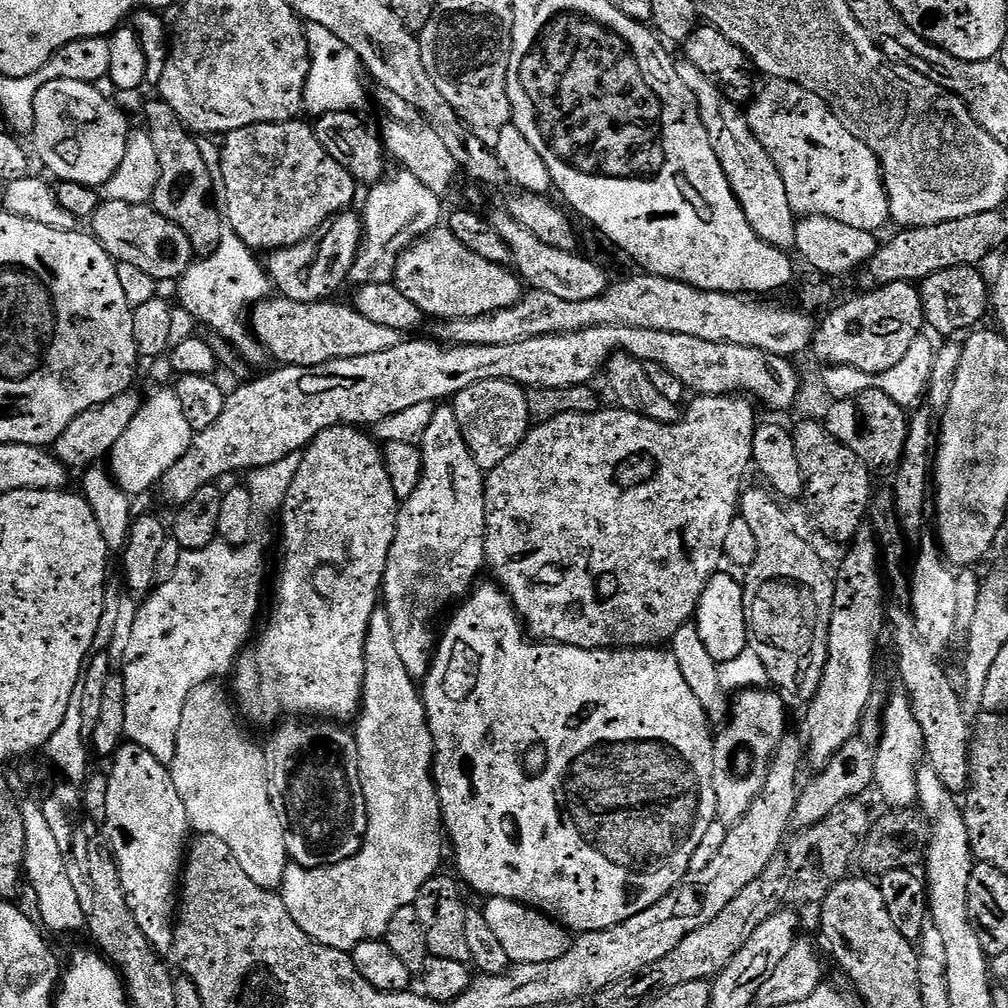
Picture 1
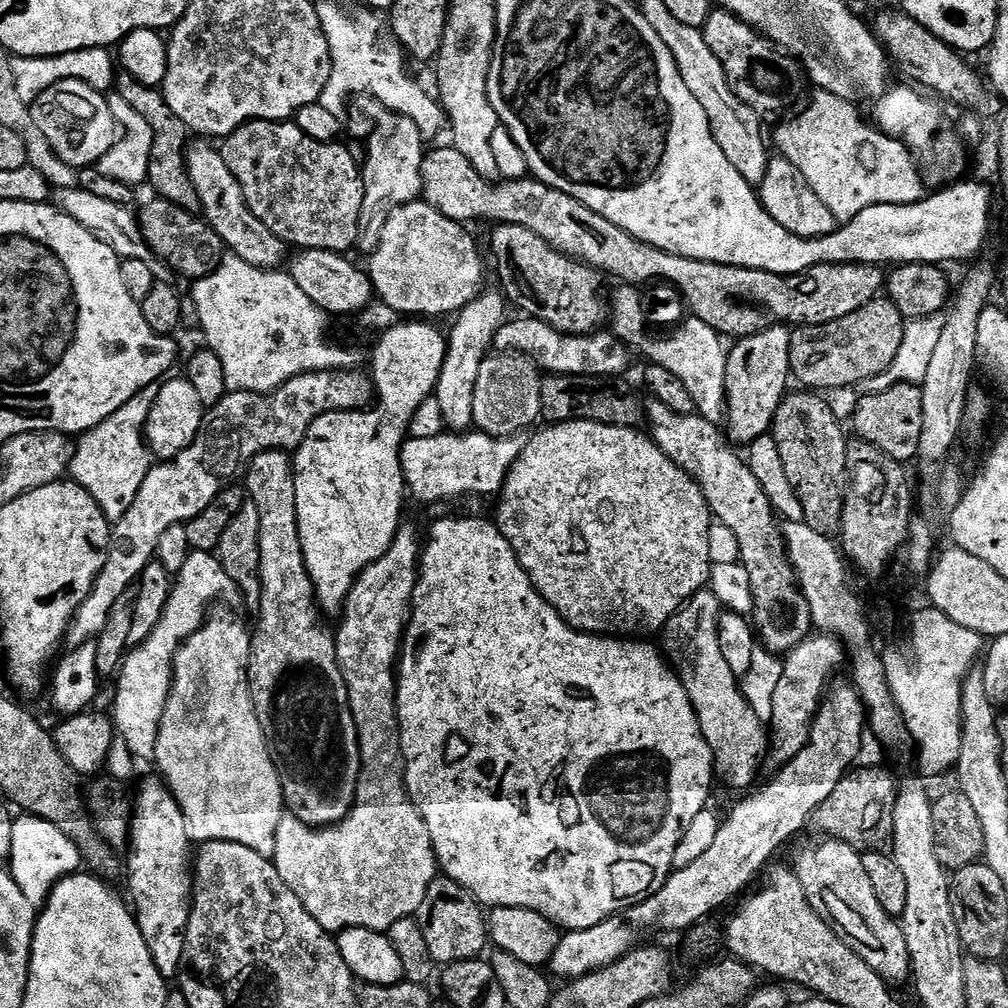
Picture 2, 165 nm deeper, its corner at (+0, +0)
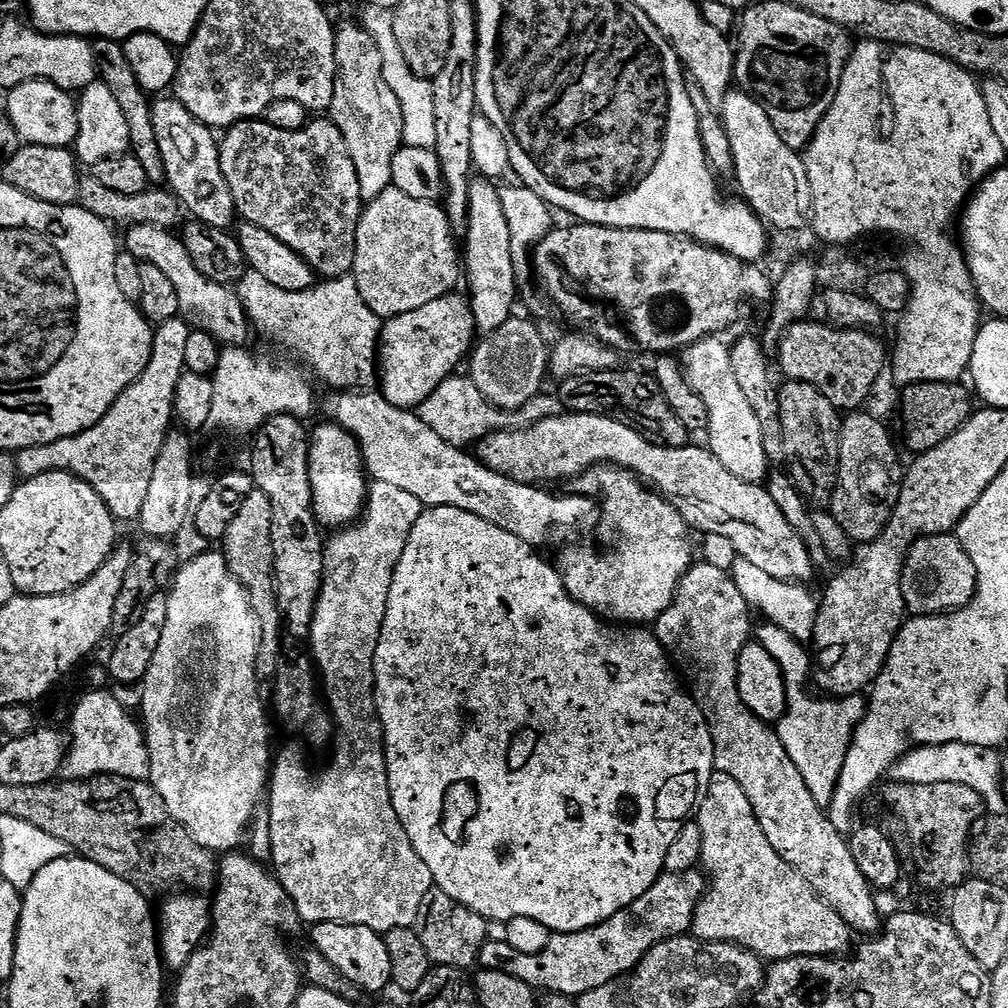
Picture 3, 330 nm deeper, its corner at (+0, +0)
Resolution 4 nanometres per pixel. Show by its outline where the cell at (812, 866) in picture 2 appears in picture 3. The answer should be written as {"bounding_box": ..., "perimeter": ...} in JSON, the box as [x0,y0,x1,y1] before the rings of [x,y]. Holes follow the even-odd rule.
{"bounding_box":[654,562,882,933],"perimeter":[[[696,562],[680,579],[670,606],[654,621],[654,635],[668,653],[679,675],[686,681],[692,699],[699,704],[701,712],[708,719],[708,729],[714,742],[715,771],[730,774],[730,778],[734,778],[734,782],[746,790],[746,798],[750,798],[750,806],[754,806],[754,814],[762,826],[762,834],[766,834],[766,842],[770,842],[780,857],[794,866],[794,870],[798,870],[806,882],[810,882],[812,889],[848,923],[853,933],[879,933],[882,917],[876,908],[874,890],[866,878],[862,878],[862,870],[858,870],[858,865],[854,863],[854,854],[850,854],[845,833],[834,830],[827,811],[820,808],[818,802],[814,802],[810,790],[806,790],[806,782],[802,782],[798,766],[779,740],[777,729],[758,719],[738,694],[738,658],[750,640],[748,612],[750,613],[750,605],[744,599],[742,590],[738,590],[732,572],[723,572],[718,570],[718,566]]]}

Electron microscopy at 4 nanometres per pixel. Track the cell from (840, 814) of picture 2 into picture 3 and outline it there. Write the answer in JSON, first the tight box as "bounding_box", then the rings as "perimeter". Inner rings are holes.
{"bounding_box":[888,782,985,890],"perimeter":[[[934,782],[933,784],[889,783],[888,808],[896,815],[904,831],[902,856],[914,871],[920,872],[920,884],[924,888],[951,890],[964,883],[969,875],[968,834],[972,823],[985,811],[983,800],[970,786],[958,782]]]}

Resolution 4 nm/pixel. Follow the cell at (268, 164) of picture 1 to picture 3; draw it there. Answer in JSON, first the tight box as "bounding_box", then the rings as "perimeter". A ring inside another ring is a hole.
{"bounding_box":[219,118,366,280],"perimeter":[[[257,118],[239,120],[223,136],[219,141],[220,165],[237,213],[244,216],[247,223],[270,230],[278,242],[286,242],[290,250],[306,258],[317,277],[337,280],[340,276],[349,275],[356,257],[360,213],[366,202],[360,197],[358,170],[354,170],[354,162],[340,127],[328,118],[312,118],[298,130],[278,130],[262,118]]]}

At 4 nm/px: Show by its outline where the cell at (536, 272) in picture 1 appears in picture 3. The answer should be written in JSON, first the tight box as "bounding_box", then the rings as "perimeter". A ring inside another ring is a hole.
{"bounding_box":[683,335,770,484],"perimeter":[[[719,335],[704,336],[683,349],[684,377],[690,382],[698,398],[706,402],[708,451],[714,454],[714,458],[718,458],[718,462],[722,462],[722,466],[726,466],[726,470],[730,470],[730,474],[742,478],[742,482],[760,484],[770,472],[770,461],[762,438],[762,426],[758,426],[758,418],[738,386],[734,366],[730,366],[732,351],[729,345],[724,345],[720,339]]]}

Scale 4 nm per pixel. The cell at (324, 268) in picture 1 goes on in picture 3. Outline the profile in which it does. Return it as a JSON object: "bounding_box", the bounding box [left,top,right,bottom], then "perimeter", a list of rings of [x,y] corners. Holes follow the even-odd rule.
{"bounding_box":[152,98,238,229],"perimeter":[[[174,98],[157,99],[152,105],[152,117],[154,118],[154,135],[158,138],[158,150],[162,150],[164,179],[172,195],[180,201],[183,211],[187,215],[189,212],[188,216],[193,221],[200,221],[212,227],[231,229],[232,219],[237,219],[238,213],[234,198],[230,194],[230,186],[226,186],[226,178],[222,174],[220,146],[217,137],[212,137],[215,136],[213,129],[198,122],[194,114],[190,114],[190,110],[186,110],[186,106],[182,106],[182,102]]]}

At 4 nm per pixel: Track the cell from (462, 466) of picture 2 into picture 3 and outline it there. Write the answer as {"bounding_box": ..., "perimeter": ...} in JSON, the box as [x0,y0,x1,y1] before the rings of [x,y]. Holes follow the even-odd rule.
{"bounding_box":[474,412,812,582],"perimeter":[[[568,412],[522,428],[492,432],[475,445],[474,455],[490,470],[509,476],[511,480],[534,485],[548,482],[544,480],[567,481],[569,478],[581,476],[587,468],[595,468],[598,464],[624,468],[627,472],[633,472],[649,488],[659,492],[668,503],[674,505],[686,523],[695,531],[697,528],[697,533],[722,534],[722,538],[727,538],[732,543],[739,559],[758,566],[758,570],[766,570],[770,578],[805,582],[804,580],[812,576],[812,558],[804,545],[805,539],[790,526],[790,522],[786,522],[786,516],[782,514],[782,510],[778,510],[774,498],[770,498],[767,487],[742,482],[742,478],[730,474],[730,470],[726,470],[726,466],[722,466],[722,462],[718,462],[718,458],[714,458],[714,454],[709,452],[707,447],[670,448],[666,444],[650,442],[630,426],[609,416]]]}

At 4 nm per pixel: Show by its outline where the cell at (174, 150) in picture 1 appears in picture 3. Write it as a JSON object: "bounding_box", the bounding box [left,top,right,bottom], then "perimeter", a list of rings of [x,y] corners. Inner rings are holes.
{"bounding_box":[91,38,165,185],"perimeter":[[[96,38],[91,41],[91,45],[96,59],[96,74],[99,83],[110,86],[110,94],[114,94],[114,99],[118,101],[122,114],[126,114],[126,126],[130,126],[131,155],[136,156],[138,162],[142,162],[149,185],[163,185],[165,183],[164,163],[162,162],[162,150],[158,150],[158,138],[154,135],[153,101],[149,93],[145,92],[138,78],[134,78],[134,69],[126,59],[124,45],[121,41]]]}

